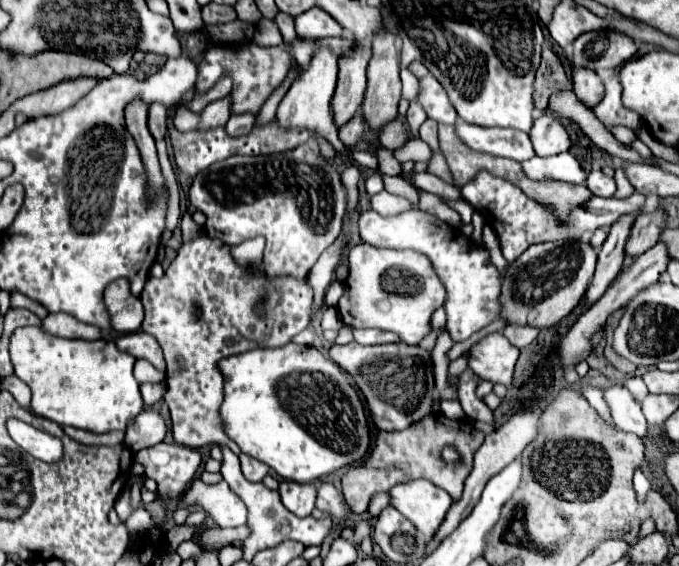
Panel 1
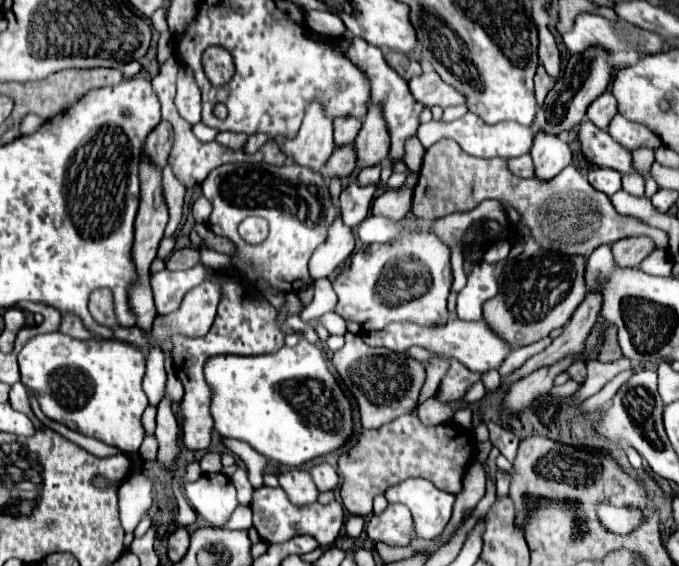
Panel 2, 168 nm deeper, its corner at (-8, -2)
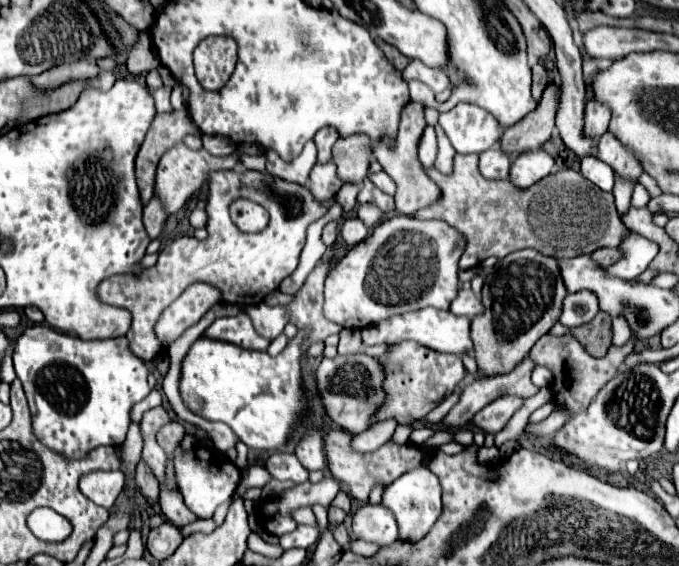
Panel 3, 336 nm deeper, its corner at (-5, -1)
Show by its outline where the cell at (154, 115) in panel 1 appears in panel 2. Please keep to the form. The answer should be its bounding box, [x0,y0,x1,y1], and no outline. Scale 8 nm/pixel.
[145,121,173,167]

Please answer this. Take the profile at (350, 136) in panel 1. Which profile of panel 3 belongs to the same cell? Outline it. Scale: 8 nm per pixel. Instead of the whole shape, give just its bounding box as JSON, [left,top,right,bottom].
[310,162,342,202]

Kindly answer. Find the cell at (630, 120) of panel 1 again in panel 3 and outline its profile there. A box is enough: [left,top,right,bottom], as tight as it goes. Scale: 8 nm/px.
[598,132,642,182]

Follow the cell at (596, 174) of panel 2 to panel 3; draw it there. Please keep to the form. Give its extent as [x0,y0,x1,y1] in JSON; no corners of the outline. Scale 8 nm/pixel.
[580,156,614,192]

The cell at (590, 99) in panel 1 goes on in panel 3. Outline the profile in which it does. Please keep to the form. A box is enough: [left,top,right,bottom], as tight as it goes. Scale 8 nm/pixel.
[584,100,610,140]

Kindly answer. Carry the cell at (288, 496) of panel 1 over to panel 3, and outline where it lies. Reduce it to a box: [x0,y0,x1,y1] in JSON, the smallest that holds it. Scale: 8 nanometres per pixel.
[266,452,308,484]

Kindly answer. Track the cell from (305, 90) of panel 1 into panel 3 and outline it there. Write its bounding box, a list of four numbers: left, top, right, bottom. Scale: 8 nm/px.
[266,142,316,184]

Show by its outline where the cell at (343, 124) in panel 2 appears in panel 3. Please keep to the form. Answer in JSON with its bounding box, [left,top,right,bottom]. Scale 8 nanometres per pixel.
[312,128,338,164]

